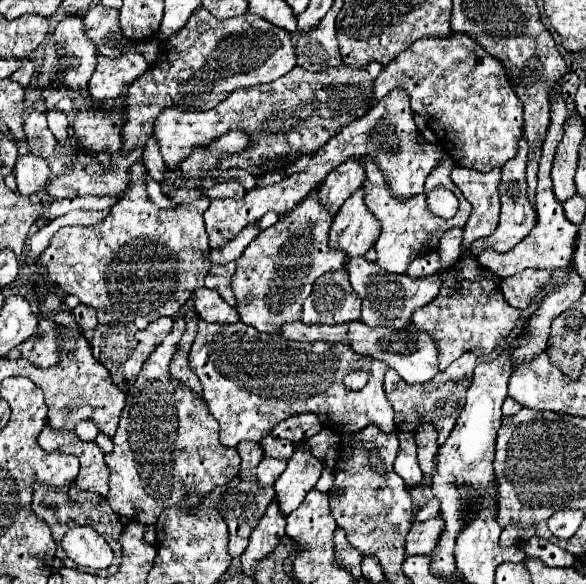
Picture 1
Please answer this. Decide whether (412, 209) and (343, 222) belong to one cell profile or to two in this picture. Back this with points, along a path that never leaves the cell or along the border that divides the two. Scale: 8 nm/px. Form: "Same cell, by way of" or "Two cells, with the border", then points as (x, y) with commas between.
Two cells, with the border (363, 187), (363, 200), (371, 214), (379, 220), (382, 228), (382, 234), (374, 247)

